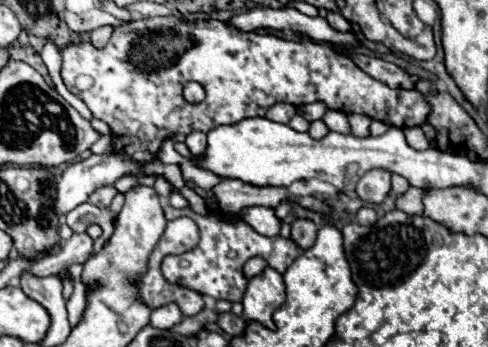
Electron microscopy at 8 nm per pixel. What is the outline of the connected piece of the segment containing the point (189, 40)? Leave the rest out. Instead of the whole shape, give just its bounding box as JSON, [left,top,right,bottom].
[60,16,432,164]

